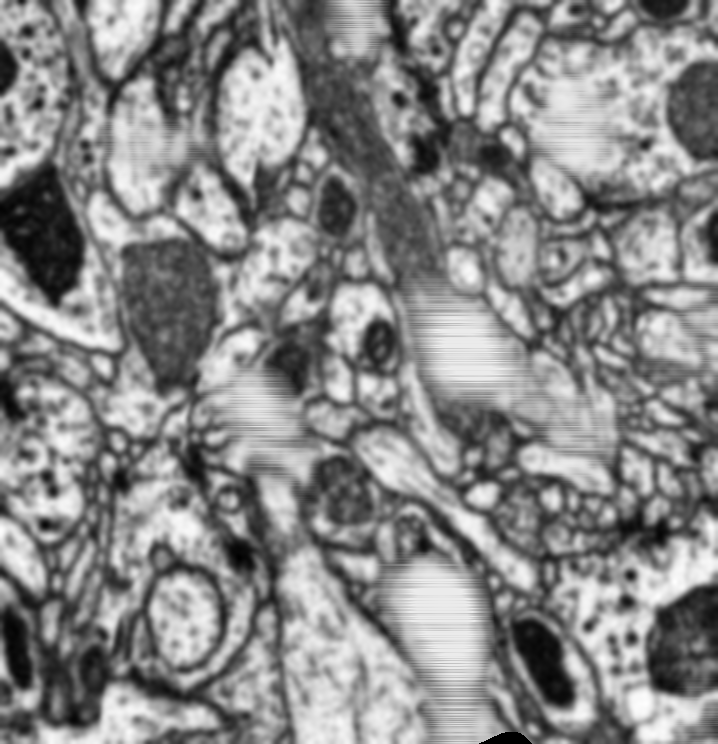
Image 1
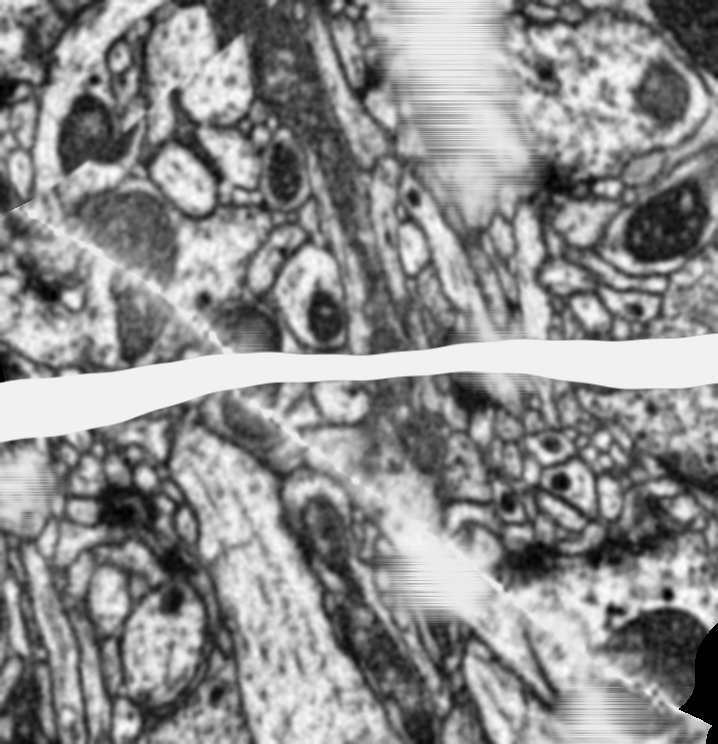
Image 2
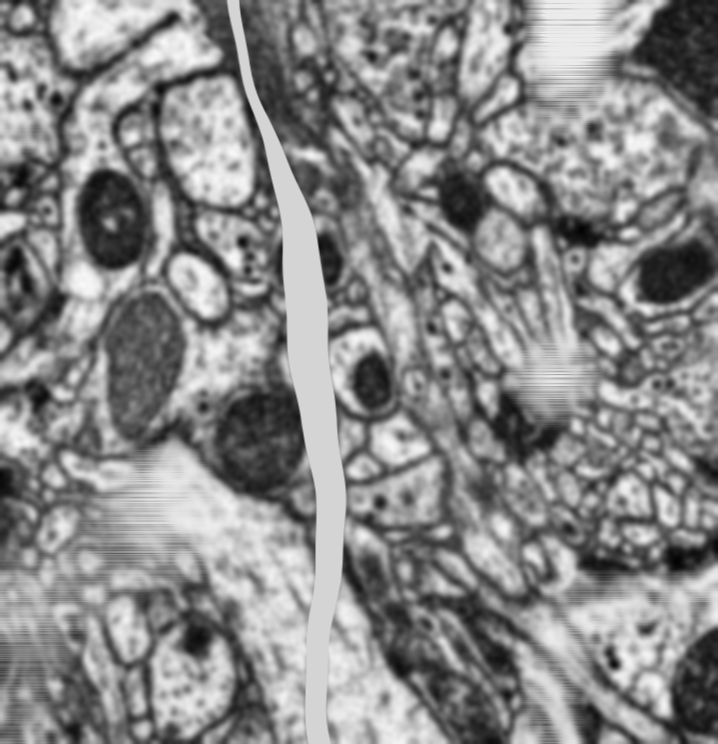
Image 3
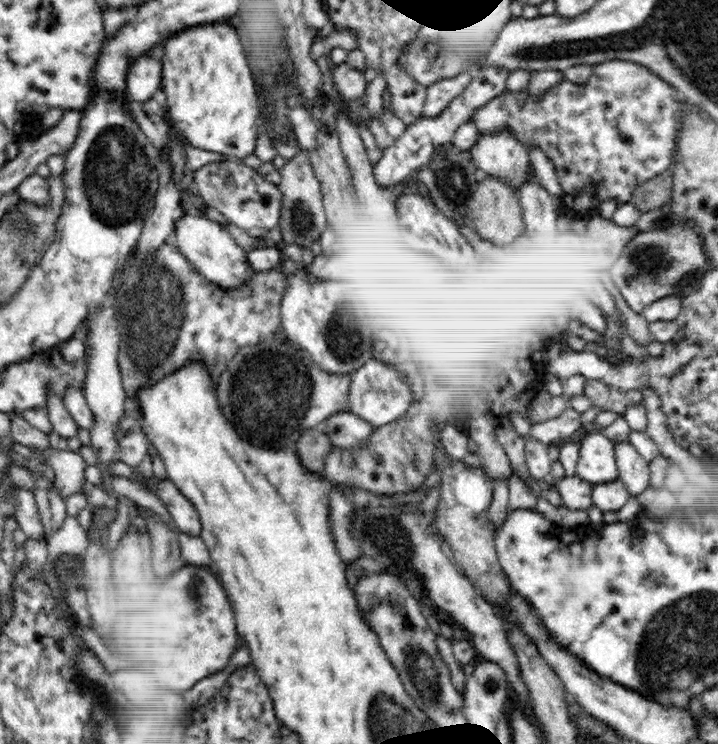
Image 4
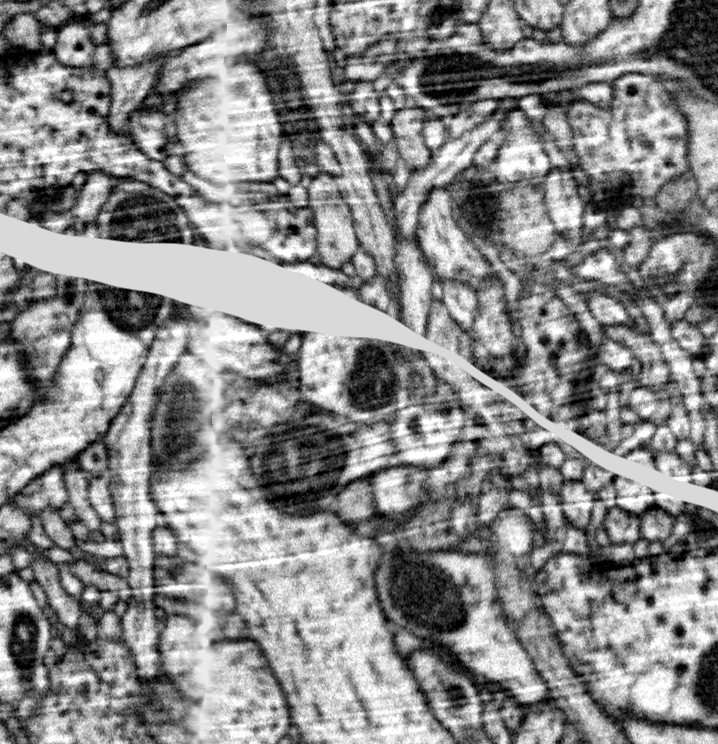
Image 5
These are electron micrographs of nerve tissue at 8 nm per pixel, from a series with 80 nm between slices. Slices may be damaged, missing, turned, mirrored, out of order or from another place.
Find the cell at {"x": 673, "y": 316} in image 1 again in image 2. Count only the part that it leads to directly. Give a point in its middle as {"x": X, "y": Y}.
{"x": 594, "y": 318}

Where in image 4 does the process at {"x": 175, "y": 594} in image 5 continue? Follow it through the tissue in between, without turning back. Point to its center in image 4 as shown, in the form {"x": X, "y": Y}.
{"x": 186, "y": 516}

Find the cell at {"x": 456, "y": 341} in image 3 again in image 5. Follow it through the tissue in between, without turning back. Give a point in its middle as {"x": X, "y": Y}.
{"x": 462, "y": 301}

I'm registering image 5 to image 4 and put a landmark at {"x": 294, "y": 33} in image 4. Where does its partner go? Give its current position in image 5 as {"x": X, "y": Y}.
{"x": 311, "y": 67}

